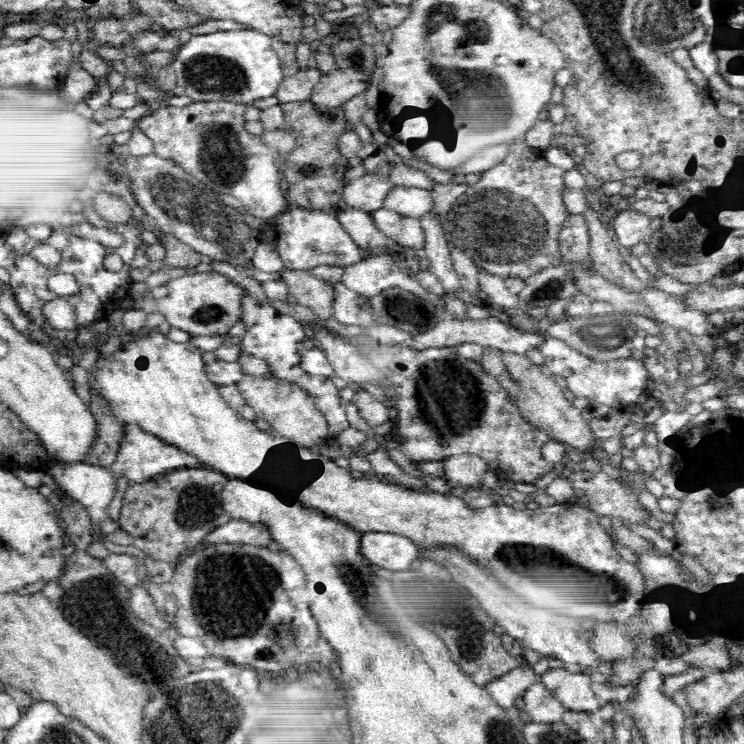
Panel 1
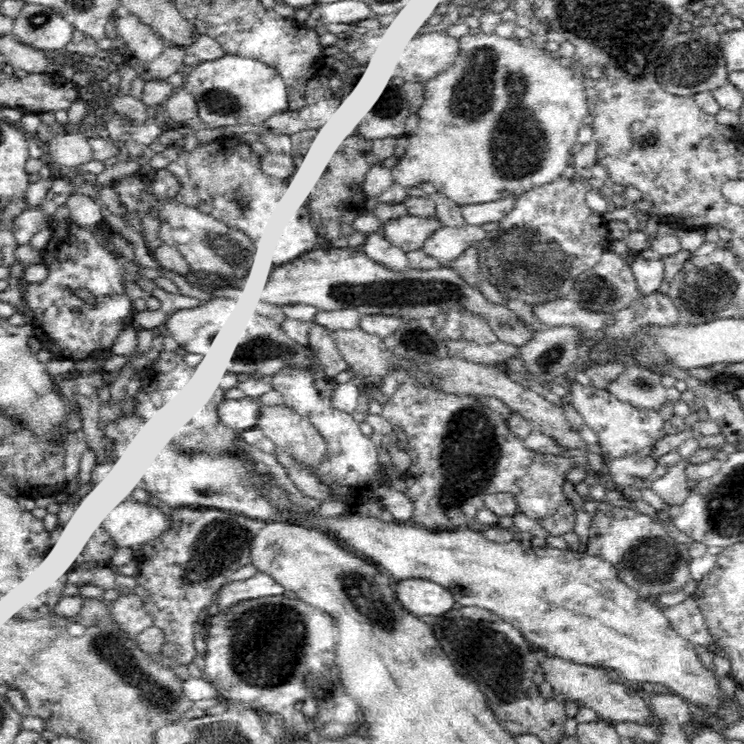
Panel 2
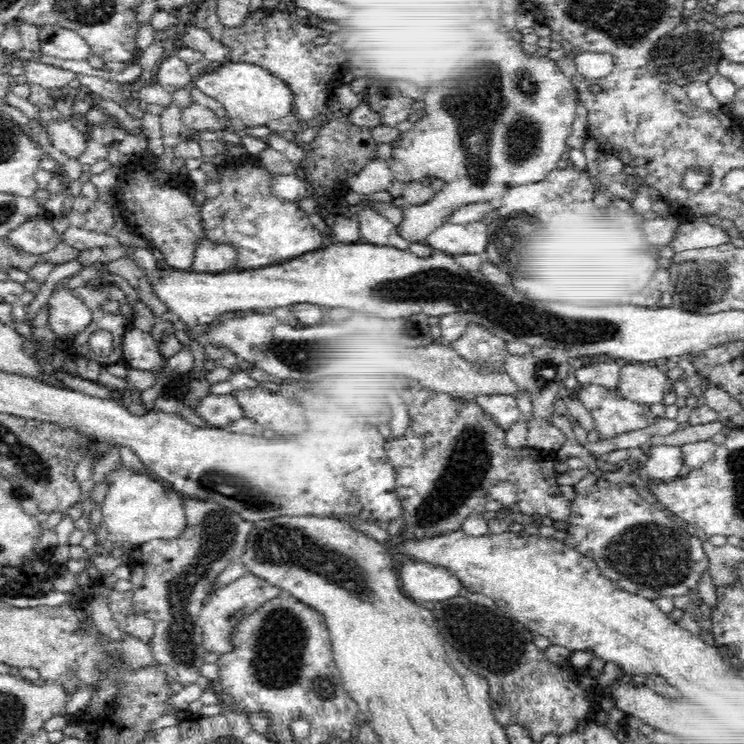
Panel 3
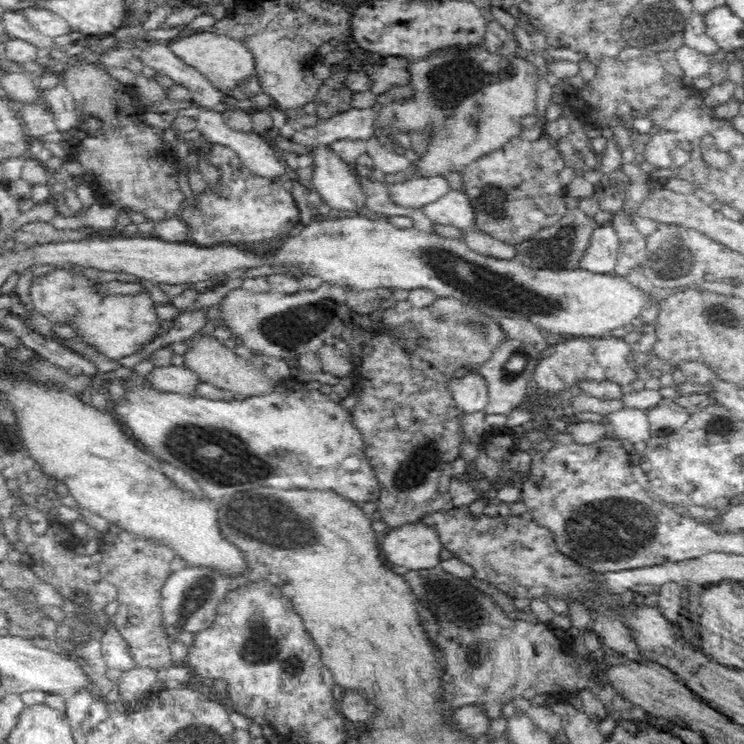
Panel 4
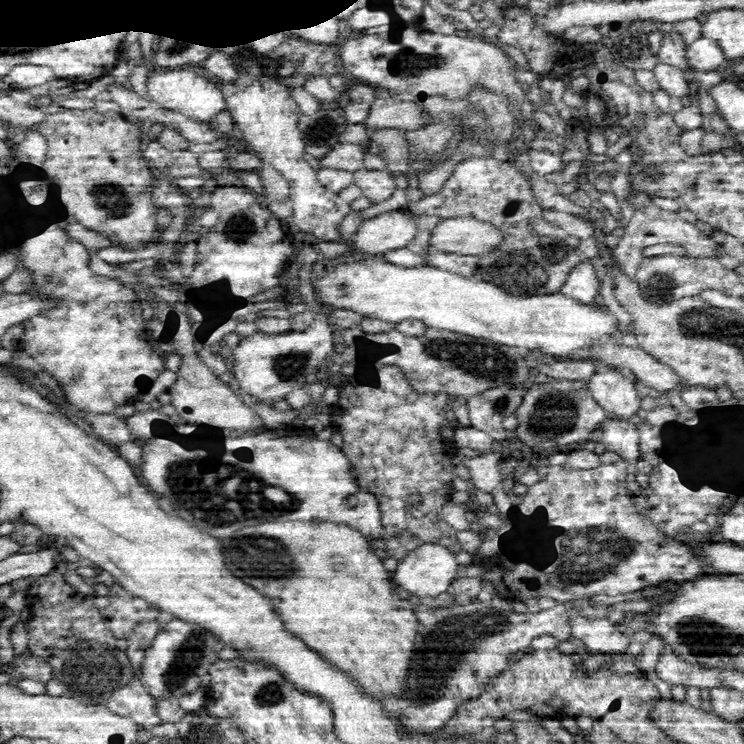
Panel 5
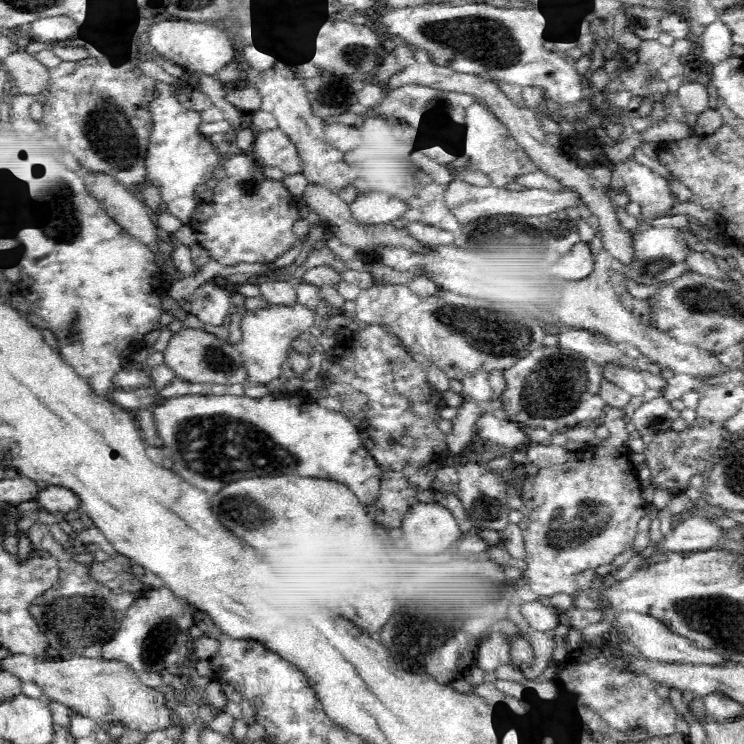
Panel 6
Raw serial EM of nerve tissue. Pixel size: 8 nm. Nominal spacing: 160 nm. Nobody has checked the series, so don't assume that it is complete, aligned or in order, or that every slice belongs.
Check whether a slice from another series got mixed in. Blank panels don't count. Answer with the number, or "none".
none

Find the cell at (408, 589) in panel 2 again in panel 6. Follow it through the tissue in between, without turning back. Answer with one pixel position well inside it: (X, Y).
(429, 529)

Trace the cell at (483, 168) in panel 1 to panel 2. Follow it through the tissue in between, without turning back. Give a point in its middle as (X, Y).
(477, 215)

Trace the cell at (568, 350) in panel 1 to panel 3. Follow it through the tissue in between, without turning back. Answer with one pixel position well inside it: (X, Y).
(615, 416)

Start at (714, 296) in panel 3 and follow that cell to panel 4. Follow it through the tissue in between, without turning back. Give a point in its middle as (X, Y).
(677, 258)

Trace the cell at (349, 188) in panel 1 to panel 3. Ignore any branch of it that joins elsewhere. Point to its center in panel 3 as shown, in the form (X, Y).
(503, 120)

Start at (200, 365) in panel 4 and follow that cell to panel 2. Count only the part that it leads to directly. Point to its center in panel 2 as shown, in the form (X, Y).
(293, 432)

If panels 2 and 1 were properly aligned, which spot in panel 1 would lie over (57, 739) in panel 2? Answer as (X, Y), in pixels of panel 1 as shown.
(34, 703)

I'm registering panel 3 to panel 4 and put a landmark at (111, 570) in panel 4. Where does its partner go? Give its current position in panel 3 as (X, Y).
(139, 601)

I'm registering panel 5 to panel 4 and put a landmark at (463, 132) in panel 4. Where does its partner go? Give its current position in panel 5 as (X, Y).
(449, 162)

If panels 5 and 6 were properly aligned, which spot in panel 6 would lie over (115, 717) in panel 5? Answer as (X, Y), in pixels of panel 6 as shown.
(104, 669)

